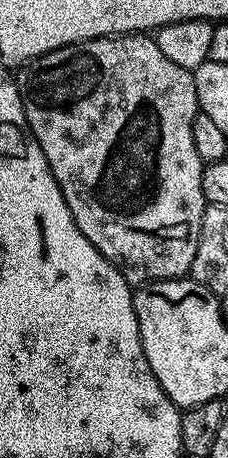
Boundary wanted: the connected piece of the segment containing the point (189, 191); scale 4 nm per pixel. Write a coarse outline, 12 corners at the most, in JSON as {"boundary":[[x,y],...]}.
{"boundary":[[146,33],[21,64],[30,131],[131,285],[207,209],[194,76]]}

